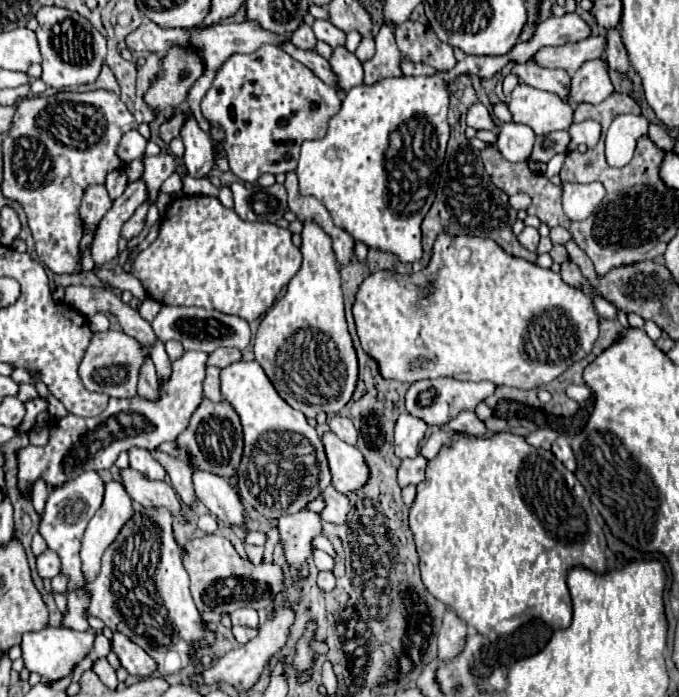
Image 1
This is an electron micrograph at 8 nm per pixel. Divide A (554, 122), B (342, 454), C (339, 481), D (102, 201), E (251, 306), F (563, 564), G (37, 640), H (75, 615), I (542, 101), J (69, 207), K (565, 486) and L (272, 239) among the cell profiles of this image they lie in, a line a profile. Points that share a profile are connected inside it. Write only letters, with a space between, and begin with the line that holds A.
A I
B C
D
E L
F K
G
H
J

